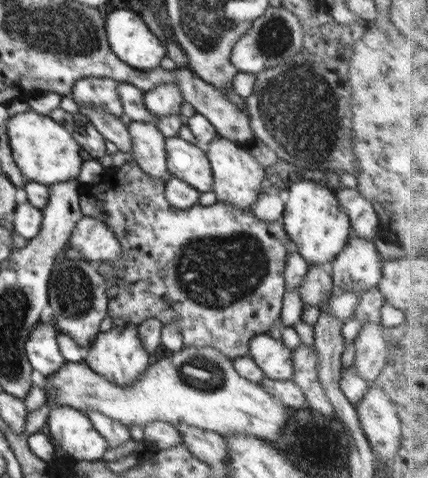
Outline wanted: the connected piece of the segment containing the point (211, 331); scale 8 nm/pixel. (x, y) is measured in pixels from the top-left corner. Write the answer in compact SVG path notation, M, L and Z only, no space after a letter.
M127 160L127 163L123 164L117 171L115 180L113 181L101 181L99 183L84 183L80 185L80 207L83 216L93 216L97 219L103 220L111 231L117 236L119 244L121 244L121 262L127 262L125 267L125 273L123 275L117 275L115 267L111 263L101 262L96 264L97 271L101 275L107 274L108 277L105 281L110 281L112 285L119 287L118 294L109 299L109 313L111 317L120 317L125 322L131 322L139 325L141 322L155 317L163 325L166 323L175 322L183 335L183 343L185 347L211 347L221 351L227 358L235 360L239 357L246 357L250 355L250 342L253 336L259 334L267 334L271 326L274 326L275 321L279 321L280 313L282 310L282 299L284 295L285 283L283 271L285 269L285 261L287 261L287 255L291 251L297 252L297 246L293 243L293 240L289 238L282 227L281 221L275 221L274 223L267 223L257 216L253 215L252 210L241 210L231 204L225 204L216 200L216 203L209 206L202 206L198 203L190 208L176 208L171 206L165 197L165 184L167 180L159 181L159 179L153 179L151 175L145 173L135 160Z

